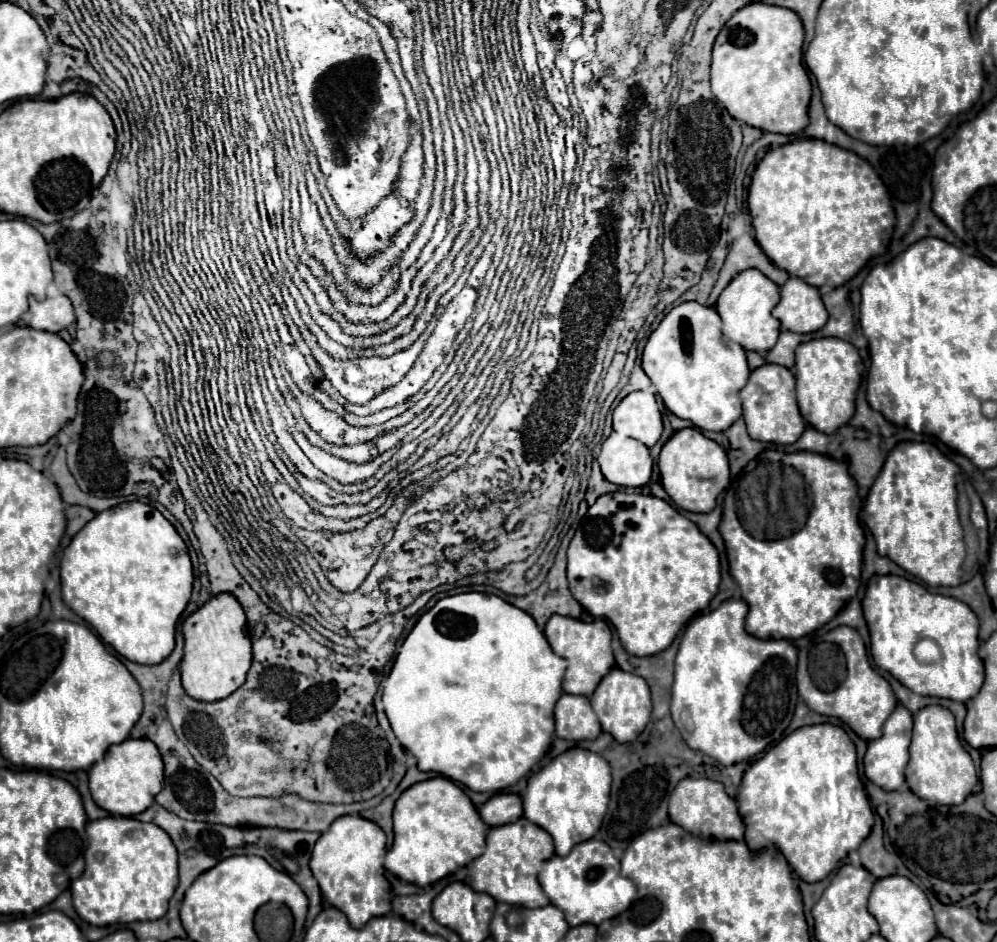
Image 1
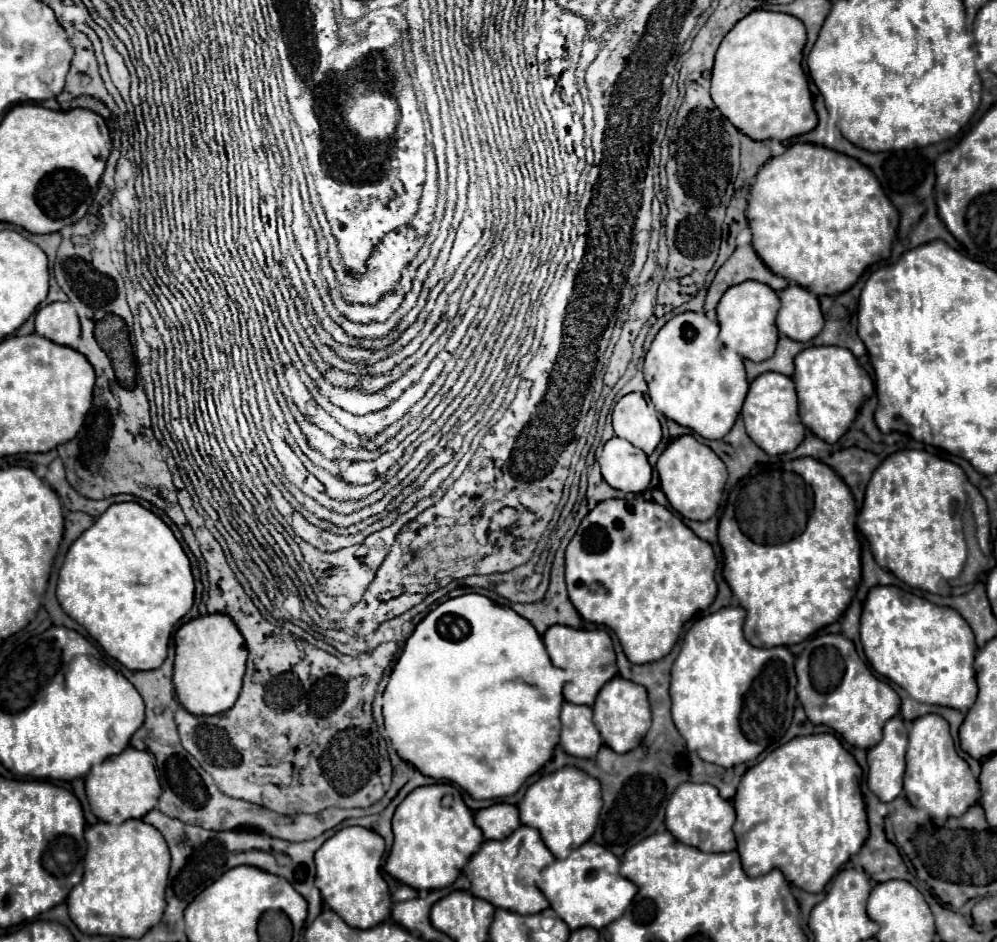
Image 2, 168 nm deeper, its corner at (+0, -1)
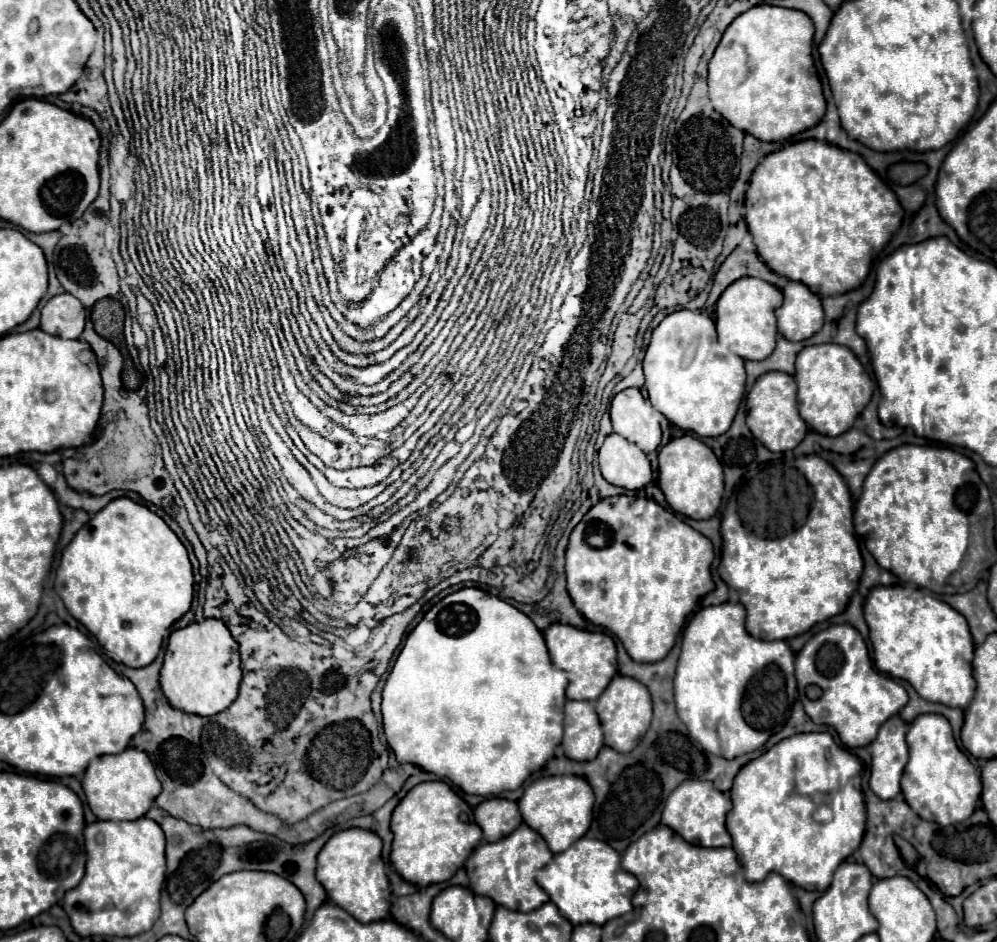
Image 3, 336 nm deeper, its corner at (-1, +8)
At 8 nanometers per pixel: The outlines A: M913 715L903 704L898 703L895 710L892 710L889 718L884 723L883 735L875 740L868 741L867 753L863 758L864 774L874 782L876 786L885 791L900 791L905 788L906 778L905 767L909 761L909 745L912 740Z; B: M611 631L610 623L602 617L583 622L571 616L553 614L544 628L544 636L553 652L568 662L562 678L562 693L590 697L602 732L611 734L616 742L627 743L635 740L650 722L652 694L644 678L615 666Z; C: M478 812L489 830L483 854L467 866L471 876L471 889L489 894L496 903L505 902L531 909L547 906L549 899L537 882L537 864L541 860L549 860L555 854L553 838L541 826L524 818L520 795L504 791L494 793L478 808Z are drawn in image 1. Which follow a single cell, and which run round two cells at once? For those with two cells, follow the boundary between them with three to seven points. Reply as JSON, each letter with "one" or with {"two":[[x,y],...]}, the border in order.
{"A":"one","B":{"two":[[615,666],[598,682],[590,696]]},"C":{"two":[[523,817],[505,824],[489,826]]}}

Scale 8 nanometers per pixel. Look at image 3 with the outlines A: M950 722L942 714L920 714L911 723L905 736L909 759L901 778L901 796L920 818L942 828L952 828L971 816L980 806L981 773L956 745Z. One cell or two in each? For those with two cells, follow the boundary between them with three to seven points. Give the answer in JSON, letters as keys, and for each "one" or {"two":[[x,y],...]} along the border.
{"A":"one"}

